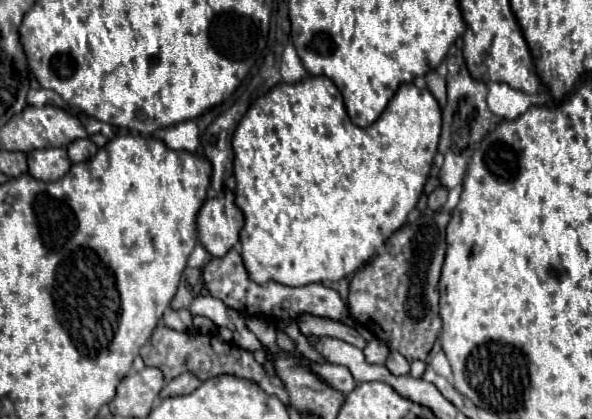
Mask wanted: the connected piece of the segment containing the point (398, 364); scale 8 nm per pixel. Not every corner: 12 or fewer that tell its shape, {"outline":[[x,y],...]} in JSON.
{"outline":[[392,351],[388,369],[392,375],[408,375],[406,357]]}

